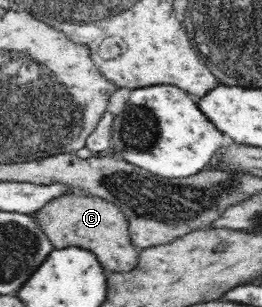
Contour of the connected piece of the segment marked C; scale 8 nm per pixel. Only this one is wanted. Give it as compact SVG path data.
M62 190L61 193L64 195L54 197L32 215L32 221L42 227L50 243L56 249L62 249L62 245L78 245L82 249L88 249L108 271L130 269L130 265L134 265L136 251L130 245L128 224L120 208L114 202L95 195L72 190Z

